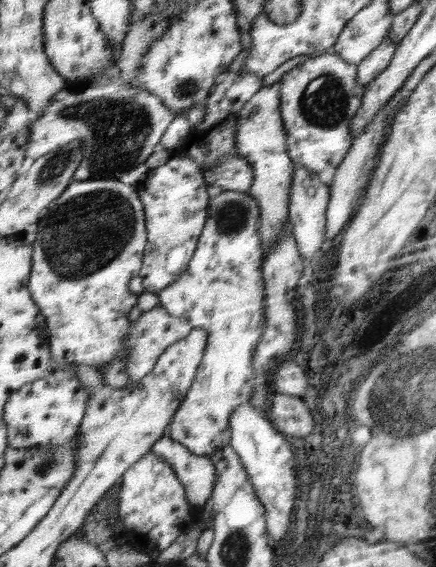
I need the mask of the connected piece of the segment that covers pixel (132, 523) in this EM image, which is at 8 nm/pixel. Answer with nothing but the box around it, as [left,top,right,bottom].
[118,452,195,551]

